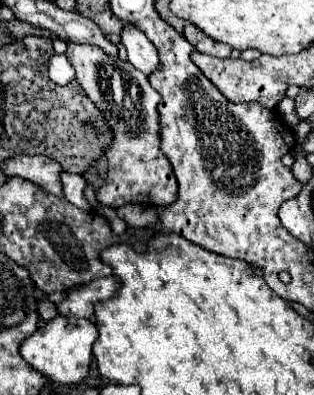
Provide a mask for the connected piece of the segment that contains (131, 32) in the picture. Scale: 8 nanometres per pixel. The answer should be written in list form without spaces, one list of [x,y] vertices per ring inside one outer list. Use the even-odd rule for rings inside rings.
[[[124,26],[122,34],[120,34],[120,42],[124,44],[124,48],[128,52],[128,62],[134,68],[144,72],[146,76],[156,70],[156,64],[158,64],[156,48],[152,48],[152,44],[144,36],[144,32],[140,32],[136,26]]]

